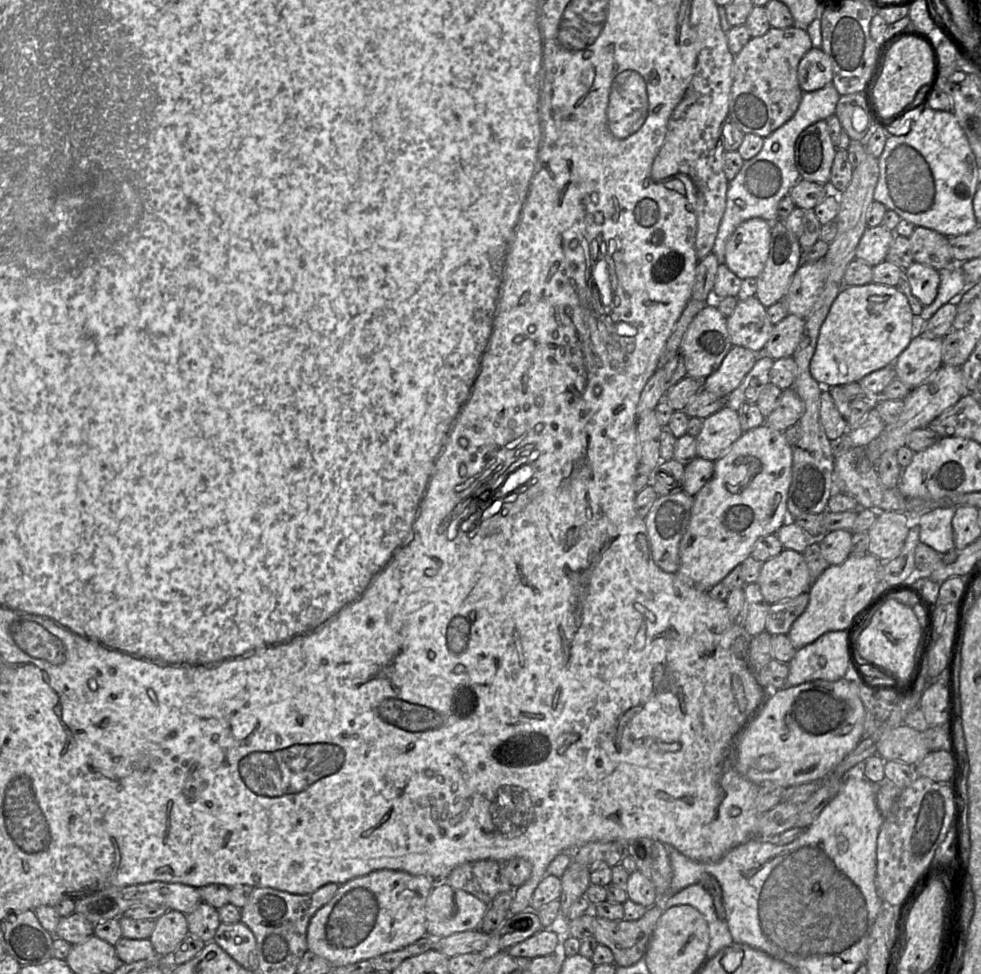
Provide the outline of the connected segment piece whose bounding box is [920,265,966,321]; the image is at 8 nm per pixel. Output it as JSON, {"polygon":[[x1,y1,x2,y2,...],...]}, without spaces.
{"polygon":[[953,265,941,271,941,281,936,298,931,305,923,307,920,317,928,321,934,313,944,304,955,301,965,290,964,274,960,265]]}

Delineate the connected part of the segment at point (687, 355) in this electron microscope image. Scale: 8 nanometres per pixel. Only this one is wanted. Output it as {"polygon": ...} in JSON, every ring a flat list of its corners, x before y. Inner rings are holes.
{"polygon":[[709,301,694,317,681,341,680,352,684,358,687,376,700,380,707,378,719,368,732,346,727,317,719,311,715,301]]}

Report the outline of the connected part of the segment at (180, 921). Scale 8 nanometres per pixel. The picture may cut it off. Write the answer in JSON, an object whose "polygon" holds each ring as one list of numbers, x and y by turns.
{"polygon":[[168,910,155,920,149,940,157,957,169,958,187,934,186,914,177,910]]}

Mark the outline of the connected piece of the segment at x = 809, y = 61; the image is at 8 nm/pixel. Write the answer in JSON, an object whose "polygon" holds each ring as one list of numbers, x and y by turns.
{"polygon":[[812,47,801,58,797,78,803,92,816,91,832,83,832,64,821,48]]}

